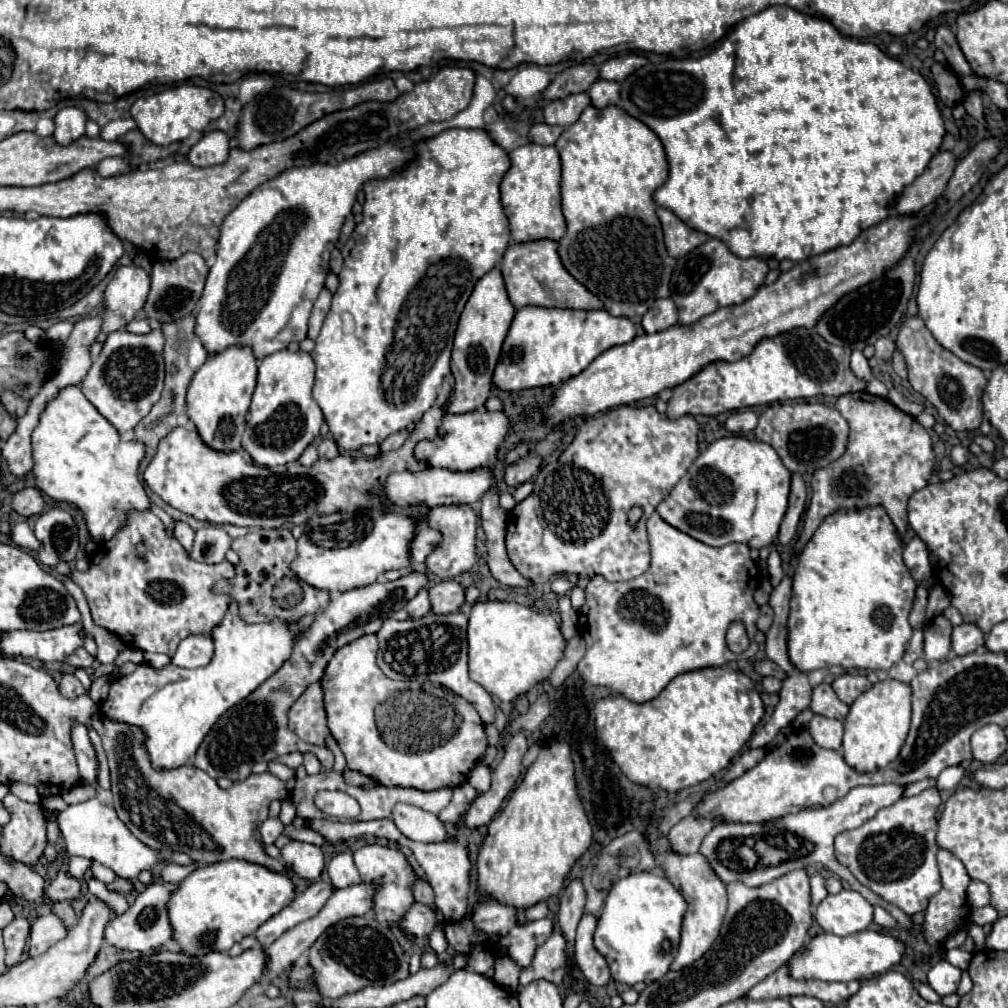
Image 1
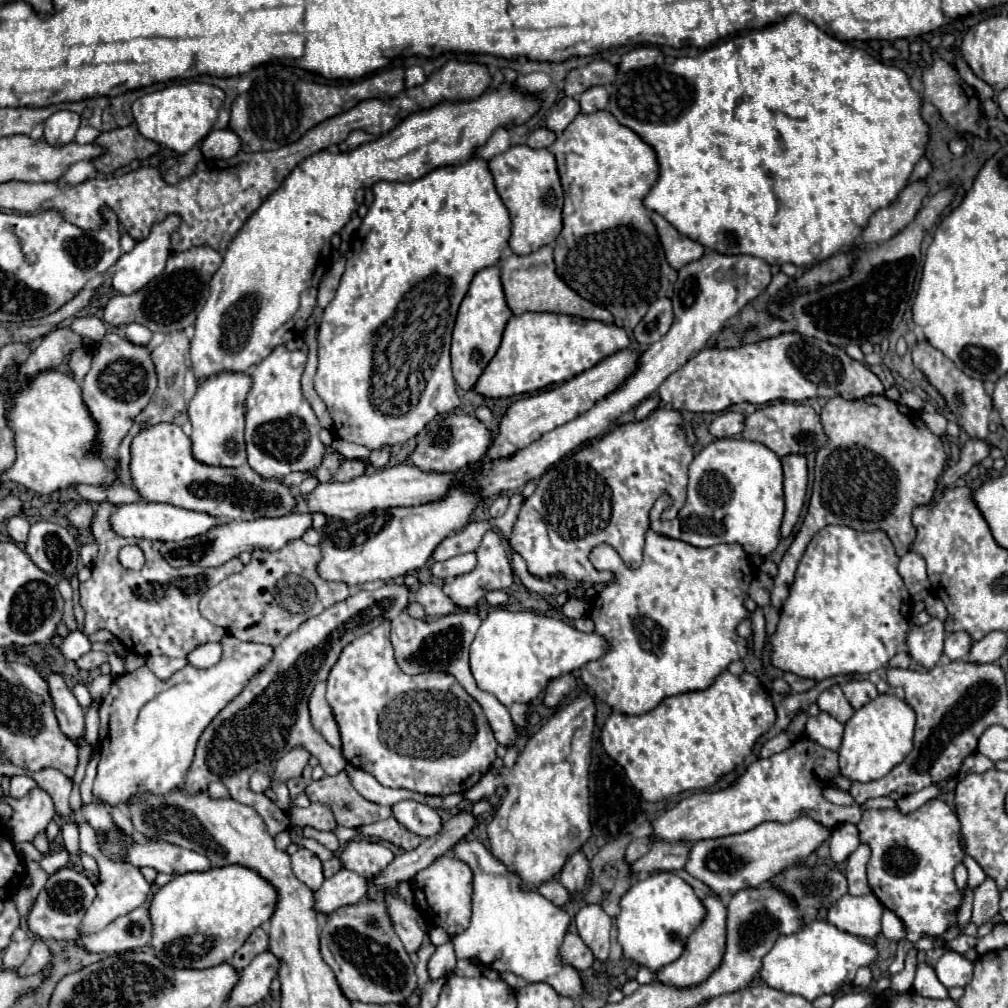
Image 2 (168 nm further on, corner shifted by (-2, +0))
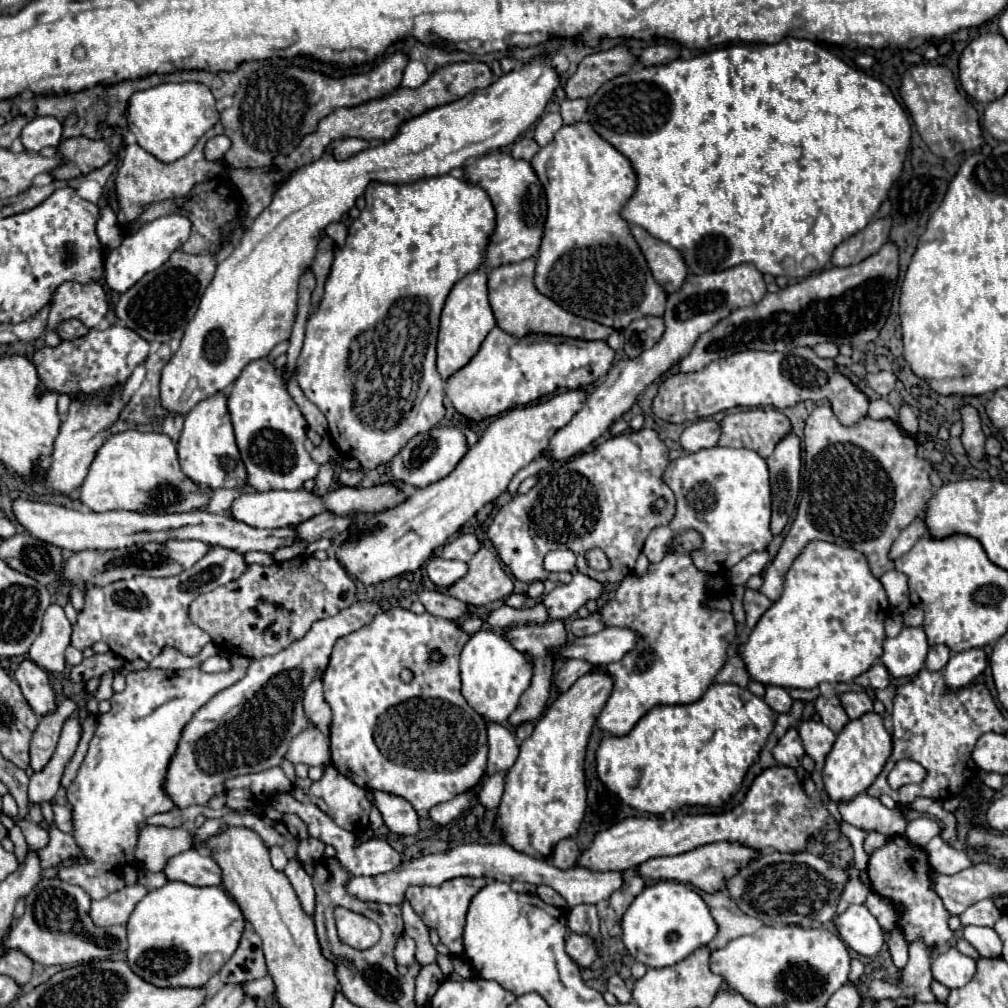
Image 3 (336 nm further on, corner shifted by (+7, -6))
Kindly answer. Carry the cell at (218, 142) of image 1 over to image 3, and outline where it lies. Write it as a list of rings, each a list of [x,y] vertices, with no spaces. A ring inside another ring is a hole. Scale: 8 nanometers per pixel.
[[[217,135],[207,141],[205,155],[207,155],[207,159],[223,159],[223,155],[229,147],[231,147],[231,141],[227,139],[227,135]]]

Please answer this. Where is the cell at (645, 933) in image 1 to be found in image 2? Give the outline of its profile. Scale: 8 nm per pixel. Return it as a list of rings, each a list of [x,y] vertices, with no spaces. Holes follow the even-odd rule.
[[[652,873],[646,879],[636,881],[620,899],[620,913],[616,917],[616,941],[620,943],[624,957],[636,961],[640,967],[658,973],[664,965],[676,961],[682,955],[686,937],[704,919],[706,909],[696,897],[694,889],[674,873]]]

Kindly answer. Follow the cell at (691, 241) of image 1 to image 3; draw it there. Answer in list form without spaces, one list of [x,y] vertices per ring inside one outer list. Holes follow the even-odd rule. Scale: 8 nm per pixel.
[[[631,225],[631,233],[637,245],[641,247],[641,253],[655,281],[663,287],[665,293],[675,293],[687,277],[687,267],[683,263],[683,257],[671,245],[651,237],[643,227]]]

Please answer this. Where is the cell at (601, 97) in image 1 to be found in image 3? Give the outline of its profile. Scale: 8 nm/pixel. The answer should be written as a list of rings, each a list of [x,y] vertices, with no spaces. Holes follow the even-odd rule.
[[[565,99],[561,103],[561,117],[563,117],[563,123],[565,125],[573,125],[577,121],[581,121],[581,117],[585,115],[587,111],[587,101],[585,99]]]

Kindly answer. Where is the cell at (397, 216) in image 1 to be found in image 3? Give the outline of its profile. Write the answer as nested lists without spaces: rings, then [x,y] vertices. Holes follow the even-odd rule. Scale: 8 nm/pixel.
[[[439,175],[439,177],[419,179],[419,181],[413,181],[413,183],[407,183],[407,185],[405,183],[403,185],[391,185],[391,183],[381,183],[381,181],[373,181],[373,183],[367,185],[367,189],[365,189],[365,209],[351,223],[345,245],[335,247],[335,257],[333,257],[329,277],[325,281],[325,291],[323,291],[321,303],[319,303],[317,311],[313,311],[307,319],[303,349],[297,357],[297,383],[299,383],[301,391],[327,417],[329,435],[337,443],[339,451],[343,451],[339,455],[357,459],[361,463],[363,471],[375,469],[379,465],[387,465],[405,447],[405,443],[409,439],[413,439],[417,433],[433,429],[445,417],[443,379],[439,377],[439,373],[435,369],[435,343],[437,343],[437,329],[439,329],[441,309],[443,309],[443,303],[445,303],[451,287],[463,275],[475,271],[483,263],[483,251],[487,247],[487,239],[489,239],[493,229],[495,229],[495,211],[493,211],[493,205],[489,201],[487,193],[481,187],[469,185],[463,179],[455,179],[451,175]],[[429,389],[431,389],[431,403],[421,403]]]

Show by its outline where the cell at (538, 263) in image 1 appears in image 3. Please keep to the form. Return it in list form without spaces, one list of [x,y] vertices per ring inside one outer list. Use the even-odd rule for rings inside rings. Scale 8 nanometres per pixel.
[[[525,259],[513,265],[501,265],[489,273],[489,303],[497,319],[497,325],[505,333],[513,337],[525,337],[529,333],[561,335],[583,341],[597,341],[597,339],[605,341],[613,333],[613,327],[603,327],[595,321],[579,319],[569,311],[563,311],[557,303],[551,303],[551,299],[539,295],[539,291],[535,291],[533,285],[533,269],[535,269],[535,259]]]

